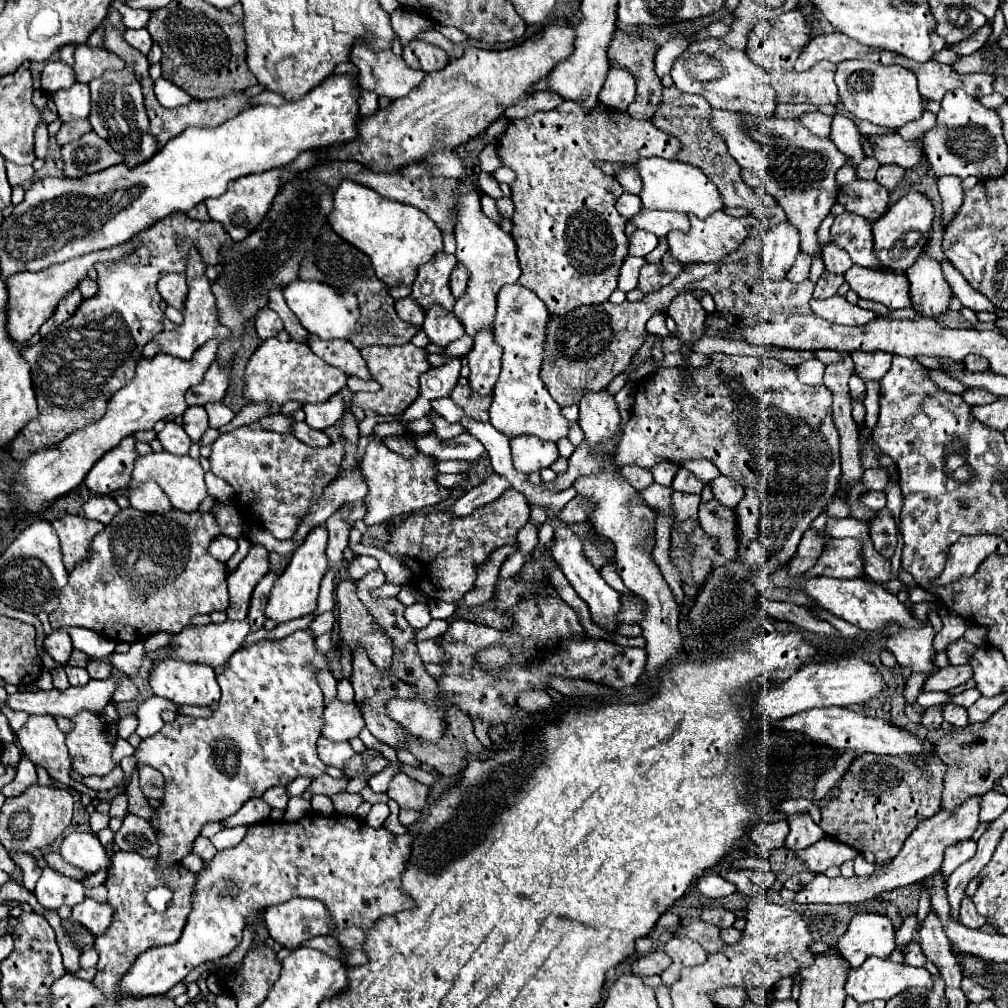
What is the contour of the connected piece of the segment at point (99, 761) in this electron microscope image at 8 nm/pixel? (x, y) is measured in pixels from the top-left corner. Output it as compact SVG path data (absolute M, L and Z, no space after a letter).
M79 711L73 719L73 729L67 733L67 747L71 755L73 771L81 775L107 775L113 769L111 745L107 741L107 723L93 711Z

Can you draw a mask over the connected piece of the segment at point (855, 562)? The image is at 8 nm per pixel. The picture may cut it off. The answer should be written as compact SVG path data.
M833 539L809 571L809 575L829 575L837 579L861 577L861 573L861 551L857 551L857 543L853 543L853 539Z

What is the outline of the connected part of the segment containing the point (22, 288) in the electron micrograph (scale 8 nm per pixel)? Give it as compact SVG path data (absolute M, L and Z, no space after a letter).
M131 239L123 245L109 247L109 249L103 249L103 251L95 251L95 253L89 253L85 257L65 261L61 265L51 265L51 267L37 271L37 273L21 271L17 275L11 275L7 279L7 289L9 289L9 335L13 335L13 341L23 343L23 341L31 339L39 331L39 327L53 315L53 311L57 309L57 303L69 291L73 291L81 279L87 277L89 269L93 269L97 263L115 263L115 261L125 259L127 255L133 253L133 249L135 249L133 245L135 243Z

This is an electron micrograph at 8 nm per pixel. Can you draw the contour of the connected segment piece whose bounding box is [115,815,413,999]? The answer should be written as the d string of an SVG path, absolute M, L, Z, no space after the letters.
M307 815L297 823L257 823L245 839L205 863L197 881L197 899L189 913L181 939L173 945L147 949L119 981L117 997L163 995L187 973L205 961L229 955L239 943L245 917L291 897L311 897L321 901L333 919L333 933L341 945L341 961L347 967L367 963L363 953L365 931L381 915L391 915L413 907L401 889L399 877L405 869L413 837L391 835L387 829L369 829L365 821L347 815Z

